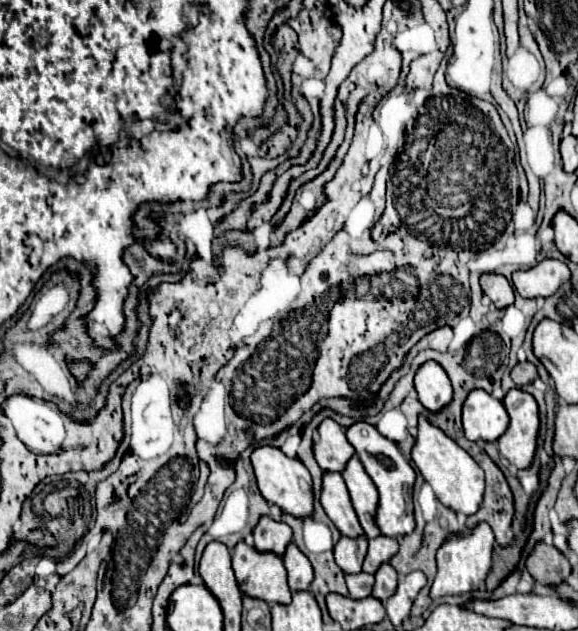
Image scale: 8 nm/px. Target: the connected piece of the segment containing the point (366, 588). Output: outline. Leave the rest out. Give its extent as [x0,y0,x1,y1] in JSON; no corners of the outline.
[345,571,375,599]

